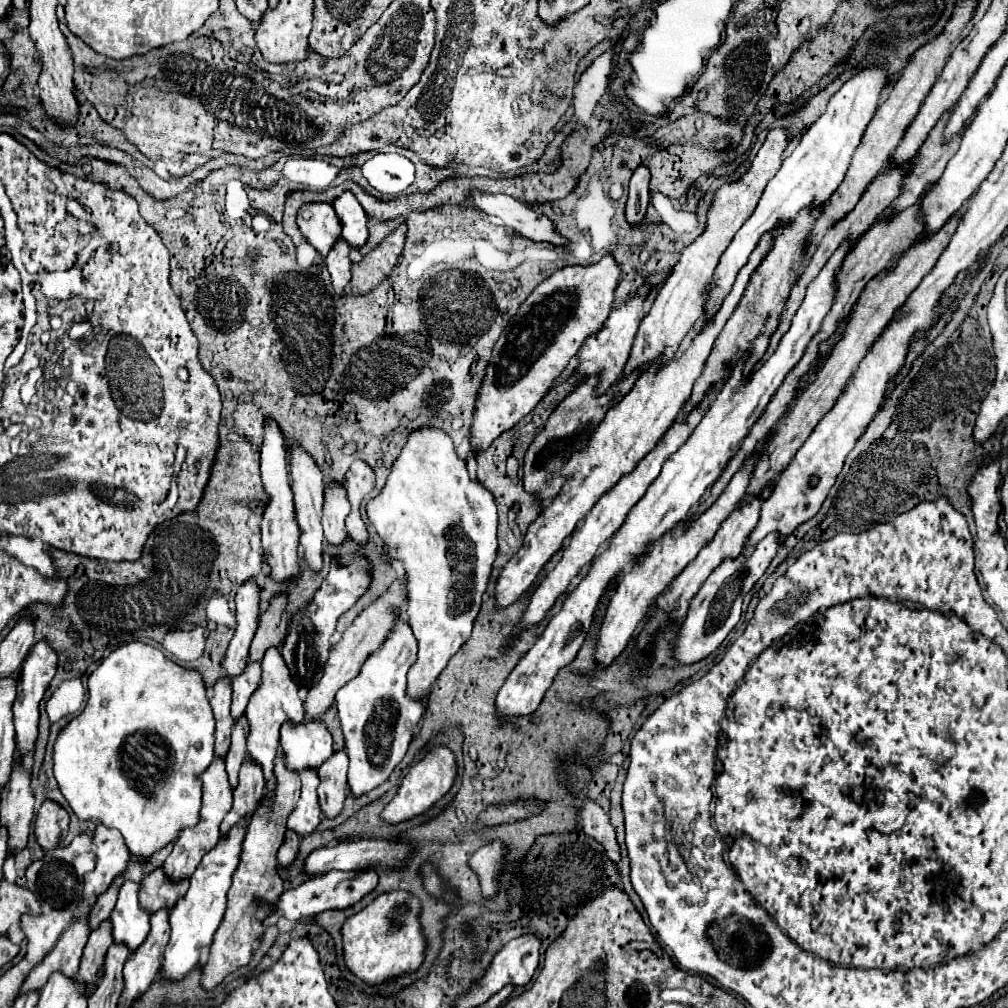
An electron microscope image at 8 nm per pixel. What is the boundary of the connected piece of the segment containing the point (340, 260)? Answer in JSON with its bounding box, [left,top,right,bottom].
[324,239,350,297]

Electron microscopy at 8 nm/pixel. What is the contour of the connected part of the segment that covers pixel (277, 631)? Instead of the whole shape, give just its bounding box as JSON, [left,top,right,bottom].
[248,595,290,661]

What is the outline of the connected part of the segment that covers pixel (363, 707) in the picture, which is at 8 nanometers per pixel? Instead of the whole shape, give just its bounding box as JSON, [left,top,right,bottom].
[336,619,424,797]

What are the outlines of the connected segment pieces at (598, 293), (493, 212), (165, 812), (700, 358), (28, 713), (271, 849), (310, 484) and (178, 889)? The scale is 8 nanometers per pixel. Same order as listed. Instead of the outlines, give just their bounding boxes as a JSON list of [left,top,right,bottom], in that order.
[[470,255,620,453],[470,191,570,247],[54,643,214,863],[494,233,774,609],[12,641,58,759],[200,753,300,991],[290,447,324,573],[140,869,188,913]]

